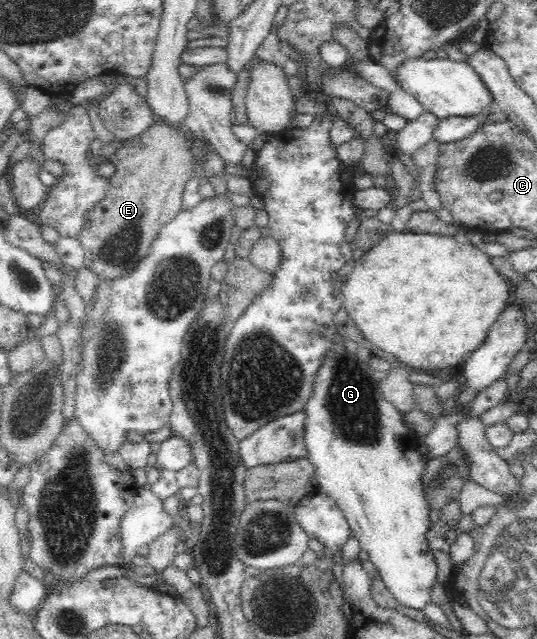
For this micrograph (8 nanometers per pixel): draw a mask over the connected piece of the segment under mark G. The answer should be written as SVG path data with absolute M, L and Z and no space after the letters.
M340 344L338 350L329 350L323 356L323 364L315 376L314 394L307 402L305 411L307 416L305 445L307 445L307 458L316 469L315 480L318 484L317 492L330 496L335 504L343 511L347 523L350 525L352 535L359 541L360 548L367 551L369 560L378 570L387 590L403 605L413 608L413 610L423 610L431 600L431 588L437 580L437 563L433 557L433 549L429 545L431 541L430 527L432 523L429 519L429 499L423 491L423 481L421 476L425 472L426 460L418 449L416 433L407 426L404 416L397 411L389 401L383 397L380 388L380 376L369 366L369 363L361 361L354 353L347 352Z

